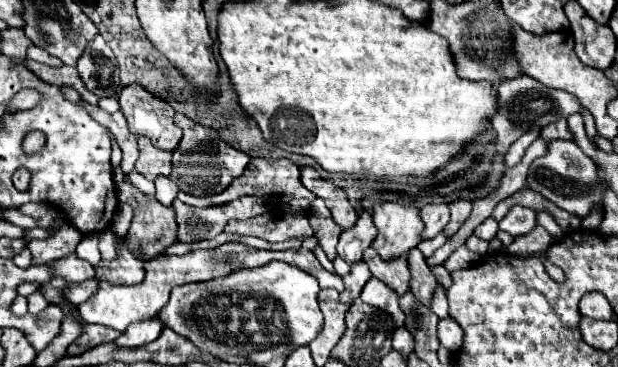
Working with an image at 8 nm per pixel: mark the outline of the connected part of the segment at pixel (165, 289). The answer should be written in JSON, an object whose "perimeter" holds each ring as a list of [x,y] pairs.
{"perimeter":[[[233,241],[233,243],[221,245],[213,251],[191,251],[191,253],[181,255],[181,257],[175,257],[175,255],[155,257],[153,261],[147,261],[147,273],[145,273],[145,279],[139,285],[111,285],[109,281],[101,281],[99,291],[91,299],[87,299],[83,305],[79,305],[79,315],[85,323],[99,323],[99,325],[105,325],[105,327],[111,327],[111,329],[117,329],[117,331],[123,333],[131,323],[153,319],[163,309],[163,305],[167,303],[171,289],[177,287],[177,285],[209,281],[209,279],[221,277],[229,271],[237,271],[237,269],[243,269],[243,267],[261,267],[269,261],[285,261],[289,265],[297,265],[305,273],[311,273],[323,289],[333,287],[339,293],[343,291],[341,277],[325,271],[321,267],[321,263],[315,259],[315,255],[307,249],[303,249],[303,247],[301,249],[285,249],[285,251],[265,251],[265,249],[259,251],[259,249],[253,249],[253,247],[247,247],[243,243]]]}

